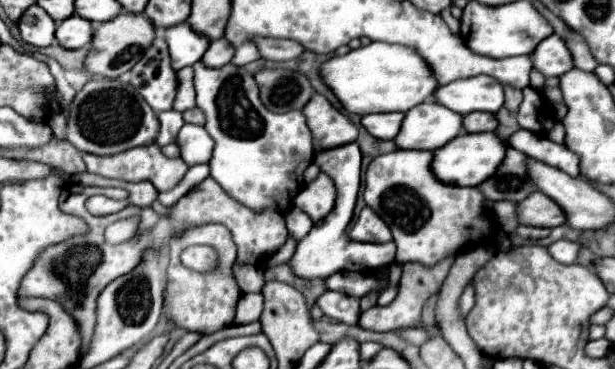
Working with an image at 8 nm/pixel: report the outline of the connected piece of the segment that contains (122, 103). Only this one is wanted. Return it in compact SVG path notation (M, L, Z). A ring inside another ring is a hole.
M89 80L75 96L69 108L67 140L77 150L93 154L115 154L135 146L147 146L155 142L159 134L157 114L151 112L149 104L131 88L119 80ZM101 124L101 128L99 128Z

